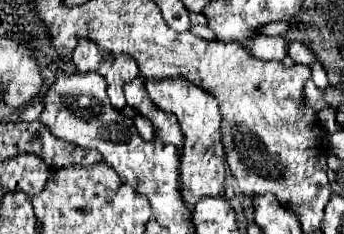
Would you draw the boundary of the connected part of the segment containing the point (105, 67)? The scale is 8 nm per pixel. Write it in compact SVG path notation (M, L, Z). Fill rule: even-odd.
M81 39L73 51L73 63L79 73L95 71L107 79L107 93L115 109L121 111L127 105L123 85L139 75L139 67L135 59L131 59L131 55L111 55L111 51L95 47L95 43L91 43L89 39Z

